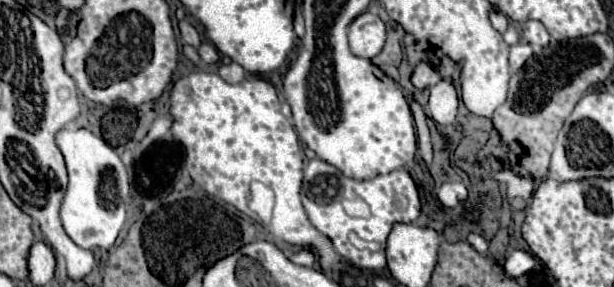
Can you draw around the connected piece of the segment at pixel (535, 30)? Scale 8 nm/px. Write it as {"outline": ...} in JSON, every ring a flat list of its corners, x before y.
{"outline":[[528,20,522,24,522,36,528,44,538,44,538,46,546,46,550,36,546,32,546,28,538,22,538,20]]}

